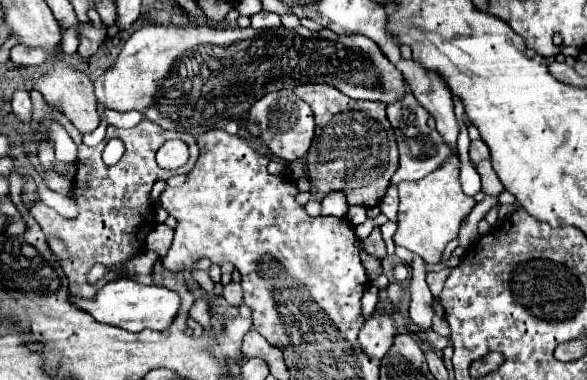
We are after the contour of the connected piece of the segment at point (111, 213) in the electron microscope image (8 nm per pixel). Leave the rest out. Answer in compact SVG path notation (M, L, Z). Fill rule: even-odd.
M142 119L132 129L108 127L106 137L100 145L96 145L96 147L80 145L78 147L78 173L76 173L76 183L74 183L74 189L70 195L78 203L80 215L76 219L64 219L54 209L42 205L42 201L36 201L30 205L30 215L40 223L42 231L46 235L58 235L70 251L70 259L60 261L60 265L68 277L68 283L70 283L70 293L80 295L80 297L94 297L96 291L100 287L104 287L108 281L122 277L114 267L140 255L144 251L144 241L146 241L148 233L156 225L154 223L154 207L148 201L152 185L160 179L168 179L172 175L190 173L196 159L198 159L198 145L190 133L166 131L148 119ZM112 137L120 139L124 143L126 151L116 165L108 167L102 161L102 151ZM168 139L182 139L190 147L188 163L176 171L160 169L154 159L156 151ZM96 263L102 263L108 269L108 273L106 273L106 277L102 277L94 285L90 285L86 281L86 275L88 275L90 267Z

